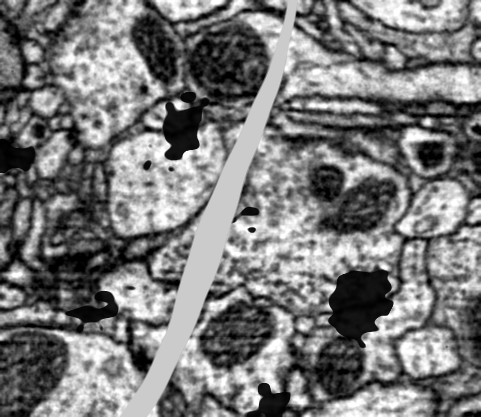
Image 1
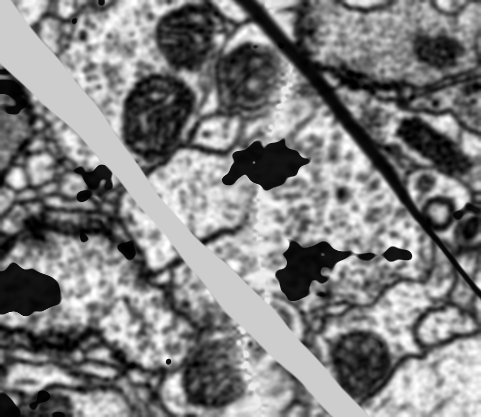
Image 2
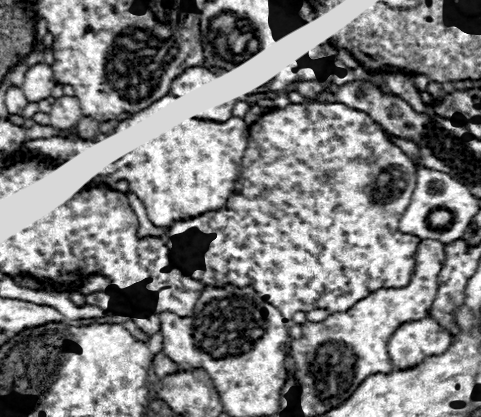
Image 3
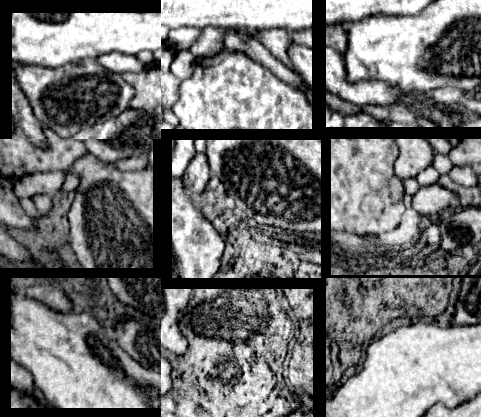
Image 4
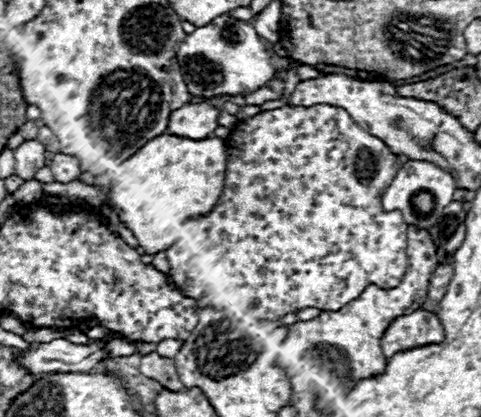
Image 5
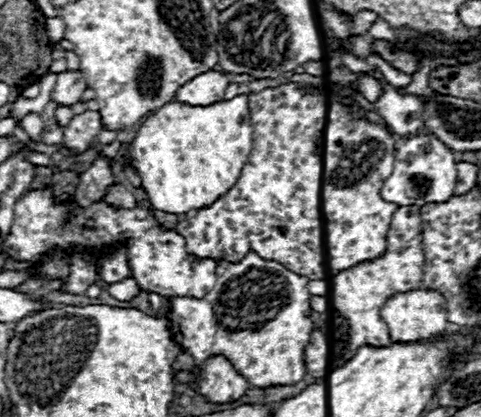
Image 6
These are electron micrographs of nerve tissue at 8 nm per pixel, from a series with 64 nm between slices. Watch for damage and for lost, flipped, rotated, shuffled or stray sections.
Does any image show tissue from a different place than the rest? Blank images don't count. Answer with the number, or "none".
4

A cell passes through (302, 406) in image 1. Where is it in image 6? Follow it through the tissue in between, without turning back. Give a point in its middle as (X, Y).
(318, 354)

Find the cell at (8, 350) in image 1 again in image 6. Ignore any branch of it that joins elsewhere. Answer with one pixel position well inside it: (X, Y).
(85, 382)

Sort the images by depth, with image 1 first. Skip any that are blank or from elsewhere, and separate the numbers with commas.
1, 6, 3, 2, 5

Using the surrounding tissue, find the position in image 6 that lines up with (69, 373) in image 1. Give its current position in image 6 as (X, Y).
(101, 350)

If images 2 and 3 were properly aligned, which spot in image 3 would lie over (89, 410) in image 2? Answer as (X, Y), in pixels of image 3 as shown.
(87, 349)

